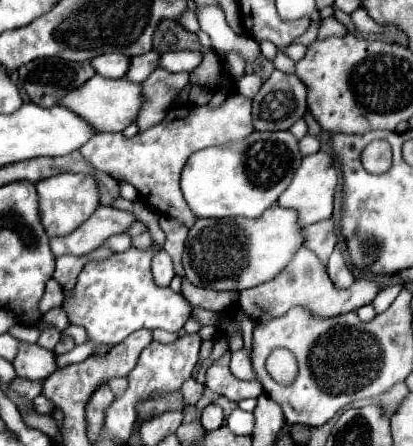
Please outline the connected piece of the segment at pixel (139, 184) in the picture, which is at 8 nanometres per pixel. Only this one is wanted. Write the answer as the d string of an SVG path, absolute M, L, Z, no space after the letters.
M231 94L227 96L227 100L219 106L219 108L209 108L209 106L173 106L167 116L163 118L163 122L135 134L133 138L125 138L123 134L95 134L83 148L81 148L81 156L93 164L97 170L101 172L107 172L113 180L125 180L129 184L133 184L139 194L143 196L143 200L155 208L157 212L161 214L171 214L173 218L181 220L185 226L193 226L193 222L197 220L193 216L193 212L189 210L187 202L183 200L181 196L181 188L179 188L179 174L187 162L187 158L197 152L197 150L203 150L203 148L209 148L209 146L221 146L225 142L233 142L233 140L243 140L251 130L253 130L253 124L251 124L251 100L241 96L241 94Z

